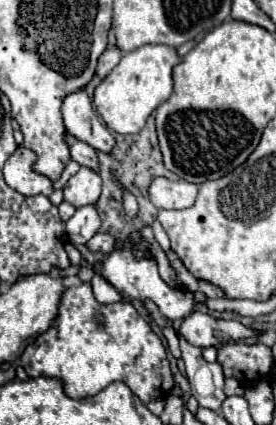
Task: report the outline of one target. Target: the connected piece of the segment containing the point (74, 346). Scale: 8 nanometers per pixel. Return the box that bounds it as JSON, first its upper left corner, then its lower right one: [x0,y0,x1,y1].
[21,282,173,404]

